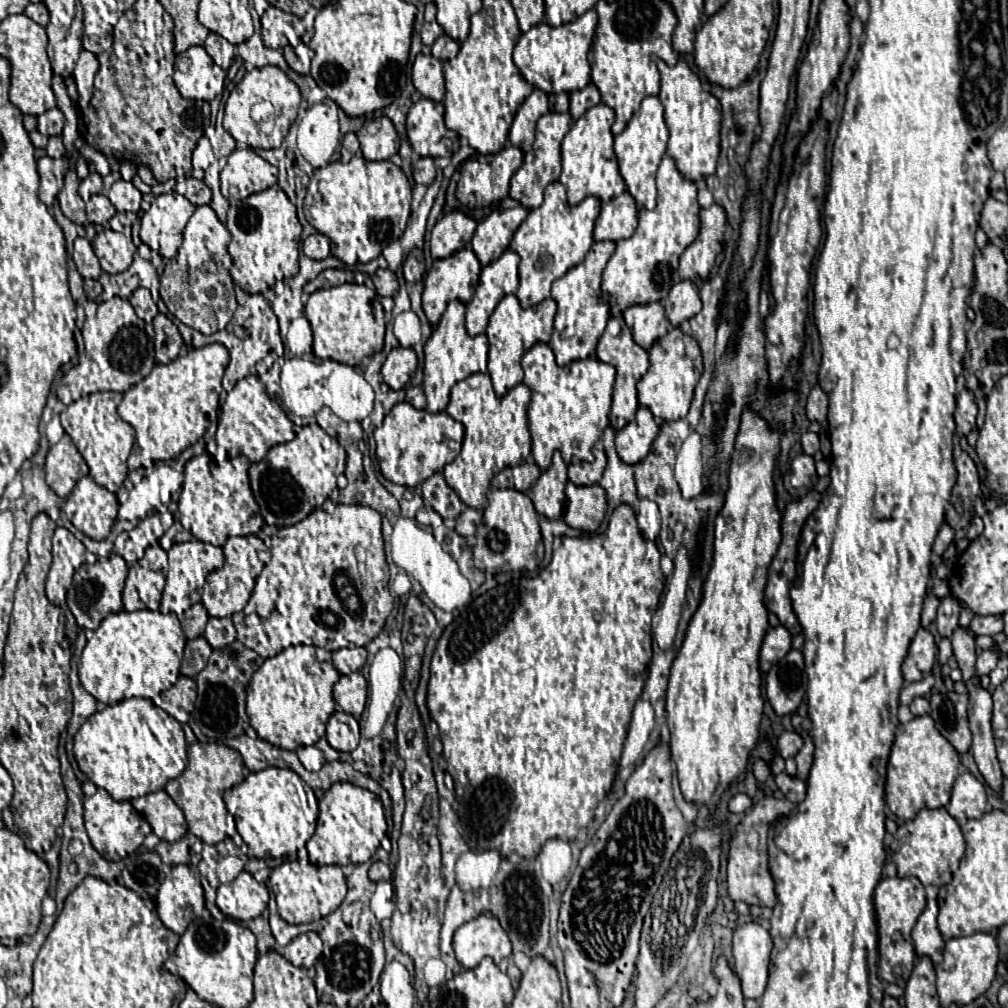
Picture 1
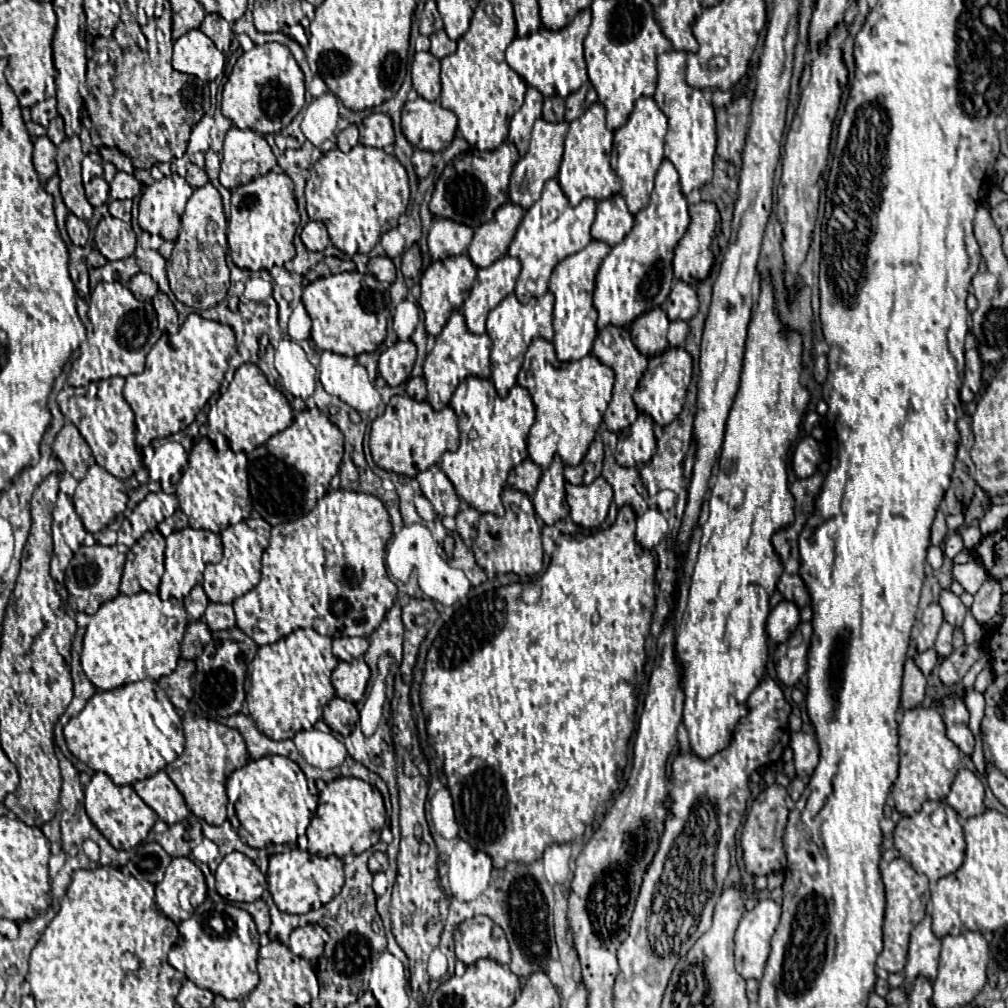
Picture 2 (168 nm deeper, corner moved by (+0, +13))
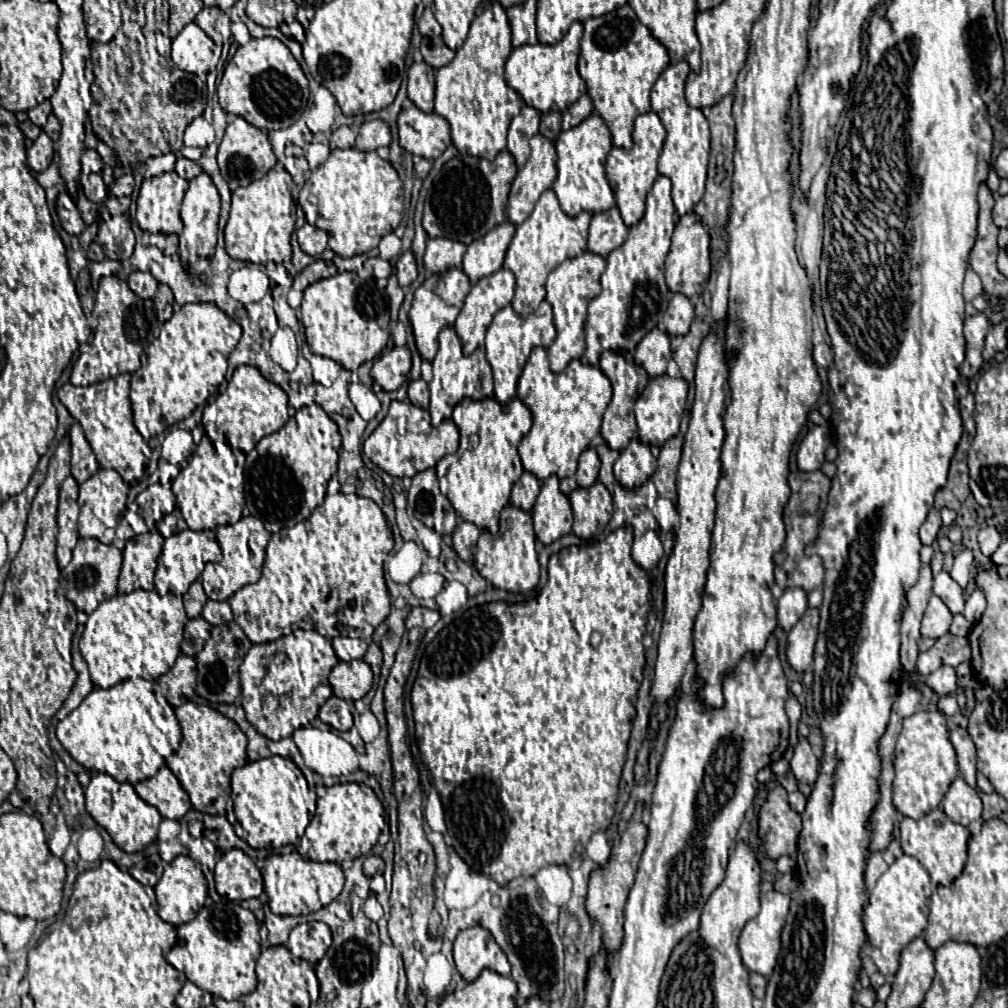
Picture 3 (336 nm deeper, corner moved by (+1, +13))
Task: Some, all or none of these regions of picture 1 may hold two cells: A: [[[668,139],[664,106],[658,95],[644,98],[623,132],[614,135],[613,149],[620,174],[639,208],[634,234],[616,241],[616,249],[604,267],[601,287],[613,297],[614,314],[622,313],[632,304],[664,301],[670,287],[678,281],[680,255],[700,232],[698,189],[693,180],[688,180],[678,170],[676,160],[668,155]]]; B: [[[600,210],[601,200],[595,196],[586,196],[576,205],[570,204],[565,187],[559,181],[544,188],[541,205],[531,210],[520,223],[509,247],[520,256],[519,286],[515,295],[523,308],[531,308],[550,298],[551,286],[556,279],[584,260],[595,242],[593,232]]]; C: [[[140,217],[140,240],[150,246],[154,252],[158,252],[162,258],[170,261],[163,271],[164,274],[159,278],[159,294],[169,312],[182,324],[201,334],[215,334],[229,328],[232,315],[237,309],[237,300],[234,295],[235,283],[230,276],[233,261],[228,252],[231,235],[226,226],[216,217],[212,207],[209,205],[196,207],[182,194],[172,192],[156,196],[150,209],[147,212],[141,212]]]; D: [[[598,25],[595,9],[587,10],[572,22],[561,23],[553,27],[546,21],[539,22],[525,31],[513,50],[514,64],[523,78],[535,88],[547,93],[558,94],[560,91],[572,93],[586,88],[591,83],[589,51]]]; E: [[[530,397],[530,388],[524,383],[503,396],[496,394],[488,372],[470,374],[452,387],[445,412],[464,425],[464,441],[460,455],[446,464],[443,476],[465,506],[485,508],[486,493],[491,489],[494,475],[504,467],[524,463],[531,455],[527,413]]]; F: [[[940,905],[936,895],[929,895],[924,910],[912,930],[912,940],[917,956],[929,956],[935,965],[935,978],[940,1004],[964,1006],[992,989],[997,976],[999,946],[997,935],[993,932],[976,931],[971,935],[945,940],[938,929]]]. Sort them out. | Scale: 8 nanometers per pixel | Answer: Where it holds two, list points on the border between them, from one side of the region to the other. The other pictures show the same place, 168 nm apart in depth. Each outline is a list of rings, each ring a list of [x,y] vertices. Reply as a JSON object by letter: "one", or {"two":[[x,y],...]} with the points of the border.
{"A":{"two":[[666,152],[659,161],[655,174],[656,203],[651,209],[639,209]]},"B":"one","C":{"two":[[197,207],[183,228],[182,240],[177,252],[169,260]]},"D":"one","E":"one","F":{"two":[[945,940],[942,957],[940,962],[935,965]]}}

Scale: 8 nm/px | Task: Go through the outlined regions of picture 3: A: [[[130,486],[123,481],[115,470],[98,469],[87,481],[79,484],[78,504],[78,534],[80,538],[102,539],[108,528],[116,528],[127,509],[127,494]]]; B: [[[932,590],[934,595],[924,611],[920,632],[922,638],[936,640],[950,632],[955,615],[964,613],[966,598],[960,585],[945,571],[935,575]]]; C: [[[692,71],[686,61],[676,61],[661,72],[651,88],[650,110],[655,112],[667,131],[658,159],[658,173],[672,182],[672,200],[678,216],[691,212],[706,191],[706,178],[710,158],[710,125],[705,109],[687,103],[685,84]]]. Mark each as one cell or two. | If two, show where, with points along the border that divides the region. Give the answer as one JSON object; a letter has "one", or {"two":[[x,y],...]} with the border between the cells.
{"A":"one","B":{"two":[[934,595],[940,599],[953,616]]},"C":"one"}

